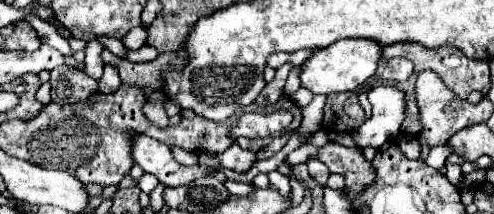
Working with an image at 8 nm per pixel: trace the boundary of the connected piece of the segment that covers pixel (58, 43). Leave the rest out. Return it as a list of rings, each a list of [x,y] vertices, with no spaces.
[[[34,17],[30,24],[39,34],[39,38],[43,43],[46,43],[53,48],[59,50],[64,56],[73,56],[74,51],[71,49],[69,43],[62,38],[56,28],[49,22],[40,20],[37,17]]]

